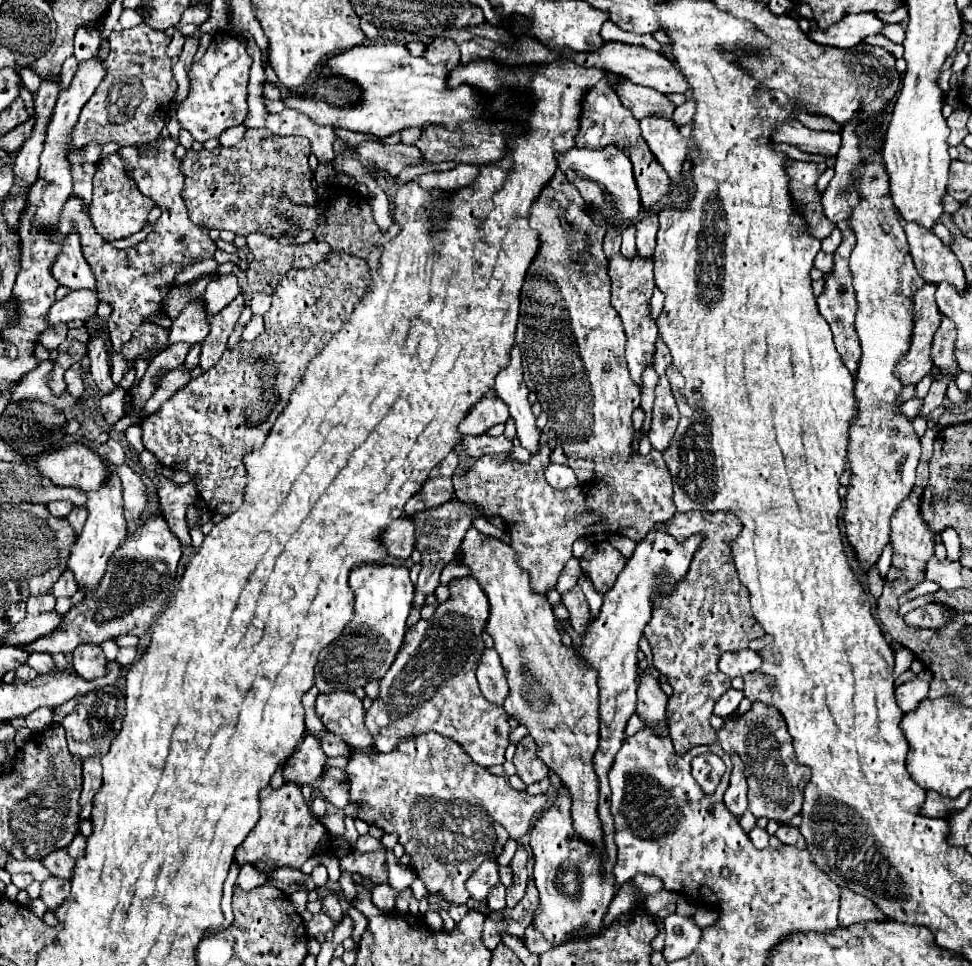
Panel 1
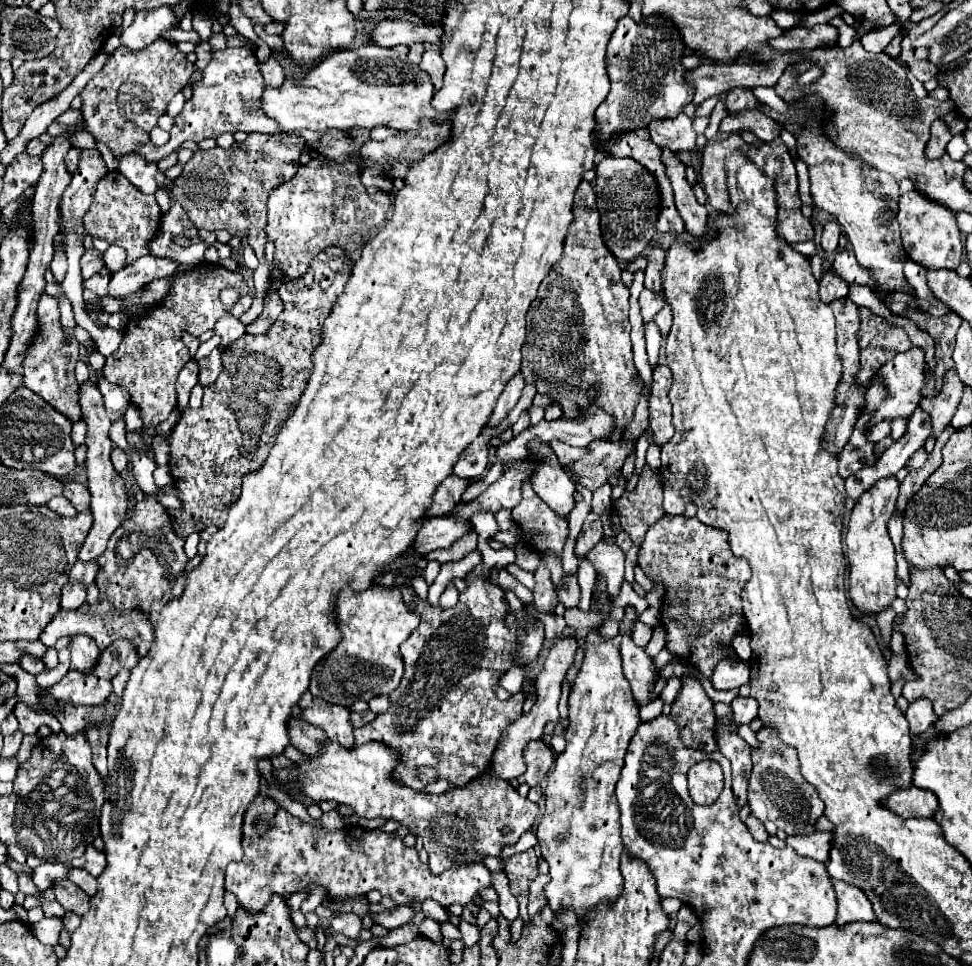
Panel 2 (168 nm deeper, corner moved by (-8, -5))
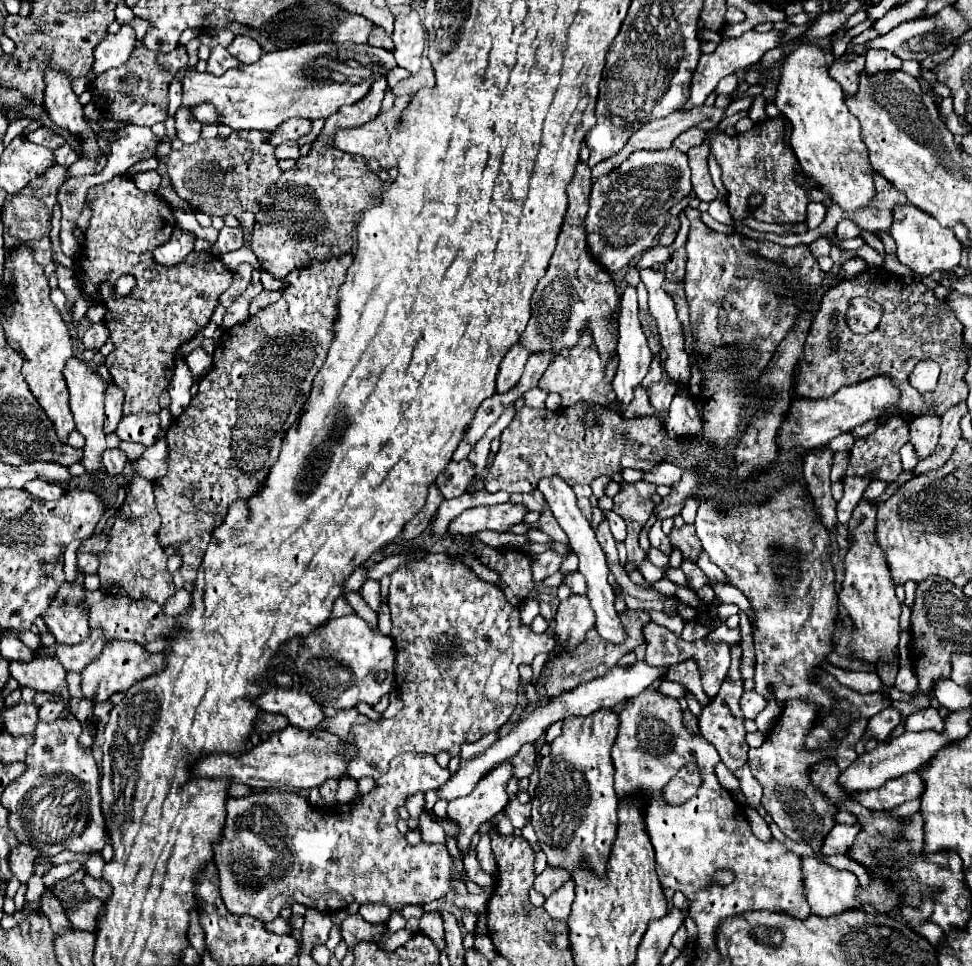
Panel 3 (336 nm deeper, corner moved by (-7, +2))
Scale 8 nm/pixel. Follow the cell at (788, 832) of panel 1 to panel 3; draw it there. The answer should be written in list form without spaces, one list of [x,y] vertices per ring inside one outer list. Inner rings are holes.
[[[836,824],[836,826],[832,828],[832,834],[828,834],[826,840],[824,840],[822,854],[824,854],[824,856],[846,854],[846,852],[848,852],[848,846],[854,844],[858,832],[860,832],[860,824],[854,824],[854,826]]]

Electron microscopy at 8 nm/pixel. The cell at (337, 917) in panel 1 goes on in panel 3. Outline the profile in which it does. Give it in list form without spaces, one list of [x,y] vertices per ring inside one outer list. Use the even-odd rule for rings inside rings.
[[[352,914],[342,922],[342,938],[348,948],[360,942],[376,942],[380,944],[382,938],[388,934],[388,928],[382,924],[370,924],[360,914]]]

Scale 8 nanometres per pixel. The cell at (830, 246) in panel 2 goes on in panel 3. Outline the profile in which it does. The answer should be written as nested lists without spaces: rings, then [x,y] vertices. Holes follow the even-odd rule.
[[[822,236],[822,238],[818,238],[816,242],[812,242],[810,244],[810,252],[812,252],[812,256],[814,258],[820,258],[820,256],[828,256],[830,254],[830,242],[828,242],[828,238],[826,236]]]

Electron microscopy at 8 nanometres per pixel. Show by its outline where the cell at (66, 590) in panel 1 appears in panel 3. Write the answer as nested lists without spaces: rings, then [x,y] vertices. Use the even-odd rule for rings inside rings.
[[[102,530],[100,534],[94,534],[92,538],[84,540],[84,542],[80,544],[80,548],[78,548],[78,550],[98,554],[98,552],[102,552],[102,550],[106,548],[106,544],[108,544],[108,530]]]

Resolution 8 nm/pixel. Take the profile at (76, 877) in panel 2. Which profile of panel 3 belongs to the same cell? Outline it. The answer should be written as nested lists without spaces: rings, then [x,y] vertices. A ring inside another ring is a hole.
[[[86,876],[82,882],[84,882],[88,894],[94,896],[94,898],[104,900],[104,898],[108,898],[108,894],[112,894],[112,890],[108,888],[108,884],[106,884],[104,880],[96,880],[96,878],[92,878],[92,876]]]

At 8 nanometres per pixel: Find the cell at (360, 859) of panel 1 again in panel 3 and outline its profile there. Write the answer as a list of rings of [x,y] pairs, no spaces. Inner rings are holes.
[[[408,752],[408,754],[400,754],[390,762],[388,772],[376,780],[374,790],[370,790],[368,794],[362,794],[360,798],[348,802],[348,804],[336,804],[336,806],[318,806],[312,808],[310,802],[296,794],[296,792],[278,792],[278,790],[268,790],[268,792],[252,792],[248,796],[242,798],[228,798],[226,802],[226,822],[224,822],[224,838],[220,842],[216,842],[216,866],[218,866],[218,874],[220,874],[220,896],[224,900],[224,906],[228,908],[228,912],[238,914],[238,916],[254,916],[262,922],[270,922],[274,918],[278,918],[280,908],[284,906],[292,906],[292,904],[304,904],[306,908],[314,908],[320,912],[338,912],[348,908],[350,904],[384,904],[390,910],[400,910],[408,904],[416,904],[422,906],[426,902],[438,900],[442,898],[448,890],[452,890],[452,882],[456,876],[456,870],[452,866],[452,856],[448,854],[444,844],[418,844],[418,846],[410,846],[408,840],[398,832],[396,822],[398,822],[398,808],[406,804],[408,796],[414,796],[418,792],[428,792],[428,790],[436,790],[438,786],[442,786],[446,780],[450,778],[450,772],[446,768],[440,768],[436,758],[432,754],[416,754],[416,752]]]

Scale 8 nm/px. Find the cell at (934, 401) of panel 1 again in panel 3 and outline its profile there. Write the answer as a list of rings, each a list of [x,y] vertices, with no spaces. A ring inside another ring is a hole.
[[[844,478],[844,496],[836,506],[836,516],[840,524],[846,524],[848,518],[852,516],[852,510],[856,508],[856,504],[862,500],[864,488],[870,484],[870,478]]]

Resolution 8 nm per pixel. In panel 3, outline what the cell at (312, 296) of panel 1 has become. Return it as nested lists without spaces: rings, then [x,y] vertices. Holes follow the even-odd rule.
[[[340,256],[326,262],[316,262],[310,268],[294,270],[286,276],[288,288],[282,298],[246,322],[224,330],[216,342],[212,370],[200,380],[198,394],[188,410],[176,418],[166,430],[168,442],[168,472],[154,482],[156,508],[162,516],[156,538],[160,546],[176,546],[182,558],[180,574],[186,582],[194,582],[200,560],[210,542],[212,530],[224,522],[228,506],[240,498],[252,498],[264,486],[268,470],[274,466],[286,432],[296,424],[300,410],[312,390],[312,380],[324,364],[332,342],[332,326],[336,322],[338,290],[344,284],[344,274],[352,264],[352,256]]]

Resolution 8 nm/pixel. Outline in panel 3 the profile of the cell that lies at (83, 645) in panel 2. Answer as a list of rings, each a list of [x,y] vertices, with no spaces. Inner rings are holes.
[[[80,580],[62,582],[56,598],[52,598],[52,606],[44,614],[44,622],[50,634],[54,634],[56,644],[72,646],[88,638],[90,626],[88,618],[84,618],[80,598],[84,598],[84,586]]]

